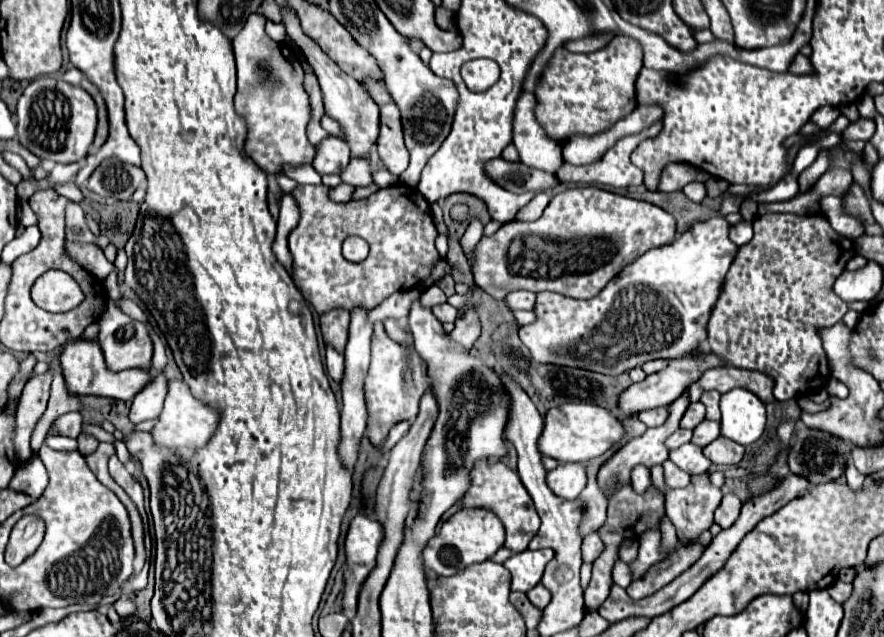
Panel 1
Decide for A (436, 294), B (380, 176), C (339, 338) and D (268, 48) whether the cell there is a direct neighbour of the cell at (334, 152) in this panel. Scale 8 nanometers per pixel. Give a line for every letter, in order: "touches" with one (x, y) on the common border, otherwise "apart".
A: apart
B: apart
C: apart
D: touches (314, 153)

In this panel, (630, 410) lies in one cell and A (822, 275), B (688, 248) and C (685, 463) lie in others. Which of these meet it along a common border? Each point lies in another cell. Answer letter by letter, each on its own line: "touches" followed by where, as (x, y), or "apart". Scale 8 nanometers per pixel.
A: touches (716, 356)
B: touches (679, 357)
C: apart

